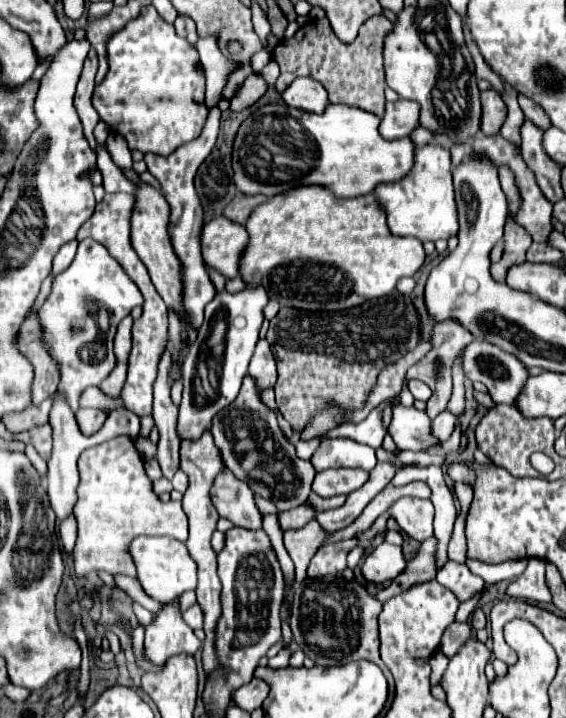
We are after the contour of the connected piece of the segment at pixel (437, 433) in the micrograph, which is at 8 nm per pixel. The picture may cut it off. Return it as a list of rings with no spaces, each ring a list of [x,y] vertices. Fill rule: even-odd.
[[[441,412],[441,416],[437,416],[437,420],[433,420],[431,424],[431,432],[437,440],[447,440],[451,436],[455,428],[455,416],[451,412]]]

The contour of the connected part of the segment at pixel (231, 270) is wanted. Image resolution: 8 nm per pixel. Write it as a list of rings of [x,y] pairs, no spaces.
[[[217,216],[205,222],[201,234],[203,262],[219,270],[225,278],[239,276],[239,262],[249,244],[249,234],[243,224]]]

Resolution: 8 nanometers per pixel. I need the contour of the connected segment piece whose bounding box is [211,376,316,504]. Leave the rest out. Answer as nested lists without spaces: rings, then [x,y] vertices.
[[[245,376],[245,380],[243,380],[241,398],[215,414],[215,418],[211,422],[211,434],[215,438],[217,448],[223,454],[223,460],[225,460],[227,468],[239,480],[247,482],[249,488],[253,492],[257,492],[259,496],[271,500],[273,504],[303,504],[309,498],[311,484],[313,484],[313,478],[316,475],[315,468],[313,468],[311,460],[301,460],[297,456],[295,446],[285,438],[283,430],[277,424],[277,414],[261,402],[261,392],[259,392],[259,388],[257,388],[257,384],[251,376]]]

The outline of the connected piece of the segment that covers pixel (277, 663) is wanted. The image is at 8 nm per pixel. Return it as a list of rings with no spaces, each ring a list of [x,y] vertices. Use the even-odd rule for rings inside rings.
[[[281,650],[275,658],[269,658],[269,668],[287,668],[289,666],[289,656],[291,656],[291,650]]]

